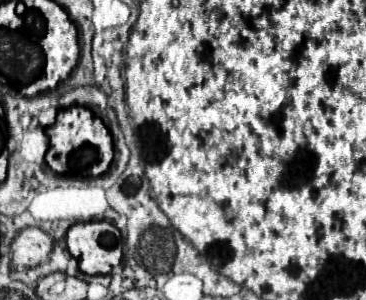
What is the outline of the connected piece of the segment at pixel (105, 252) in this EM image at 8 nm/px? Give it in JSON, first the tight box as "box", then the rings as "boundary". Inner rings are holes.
{"box":[67,221,123,275],"boundary":[[[109,221],[75,223],[67,231],[67,249],[87,275],[107,275],[123,257],[119,229]]]}

